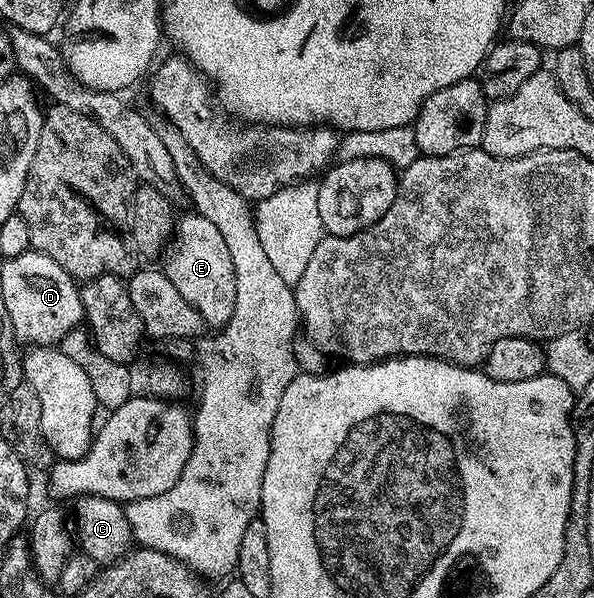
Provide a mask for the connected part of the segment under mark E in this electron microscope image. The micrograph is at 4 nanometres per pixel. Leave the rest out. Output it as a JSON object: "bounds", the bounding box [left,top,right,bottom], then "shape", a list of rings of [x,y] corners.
{"bounds":[164,213,236,329],"shape":[[[189,213],[177,220],[174,234],[165,252],[164,270],[172,285],[180,289],[184,301],[200,313],[203,324],[210,329],[220,329],[232,317],[236,305],[236,269],[232,269],[232,257],[220,229],[208,221],[208,217]]]}

